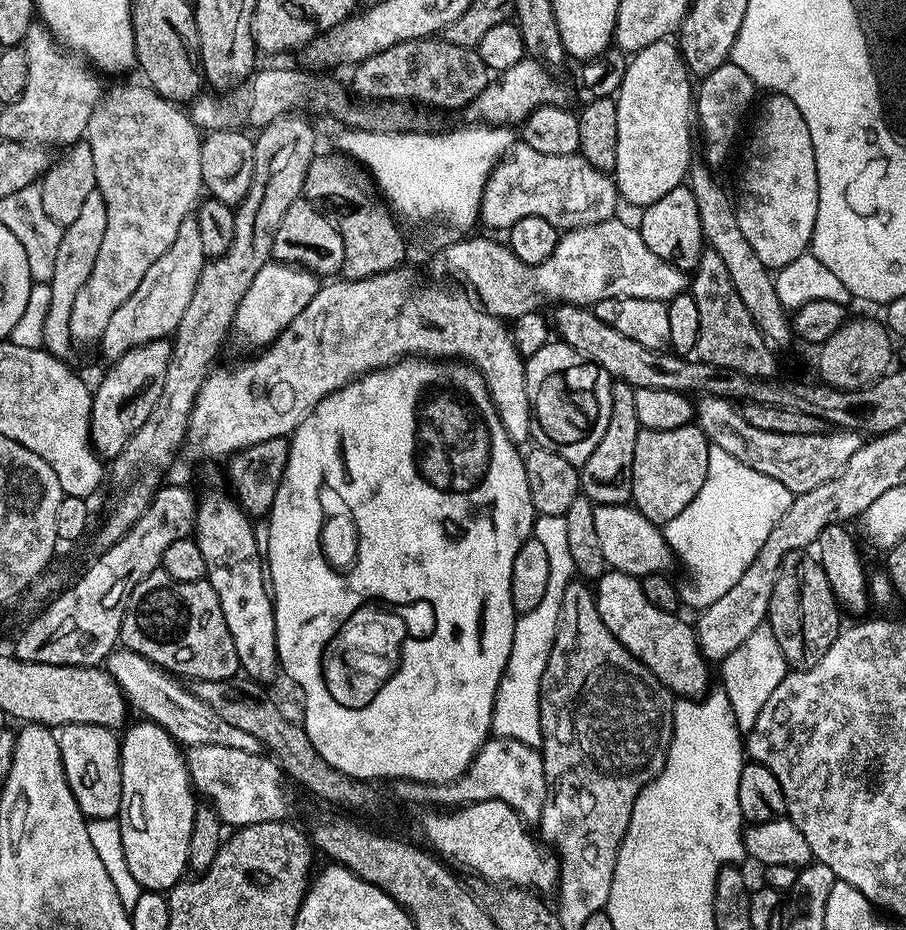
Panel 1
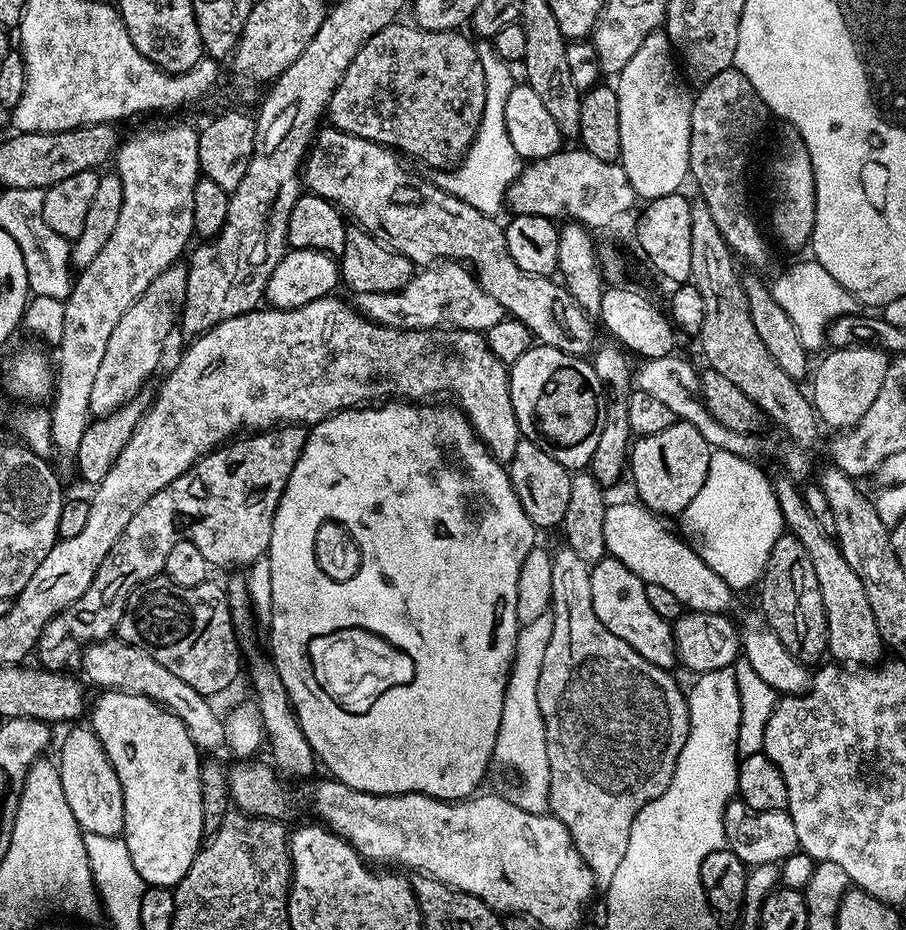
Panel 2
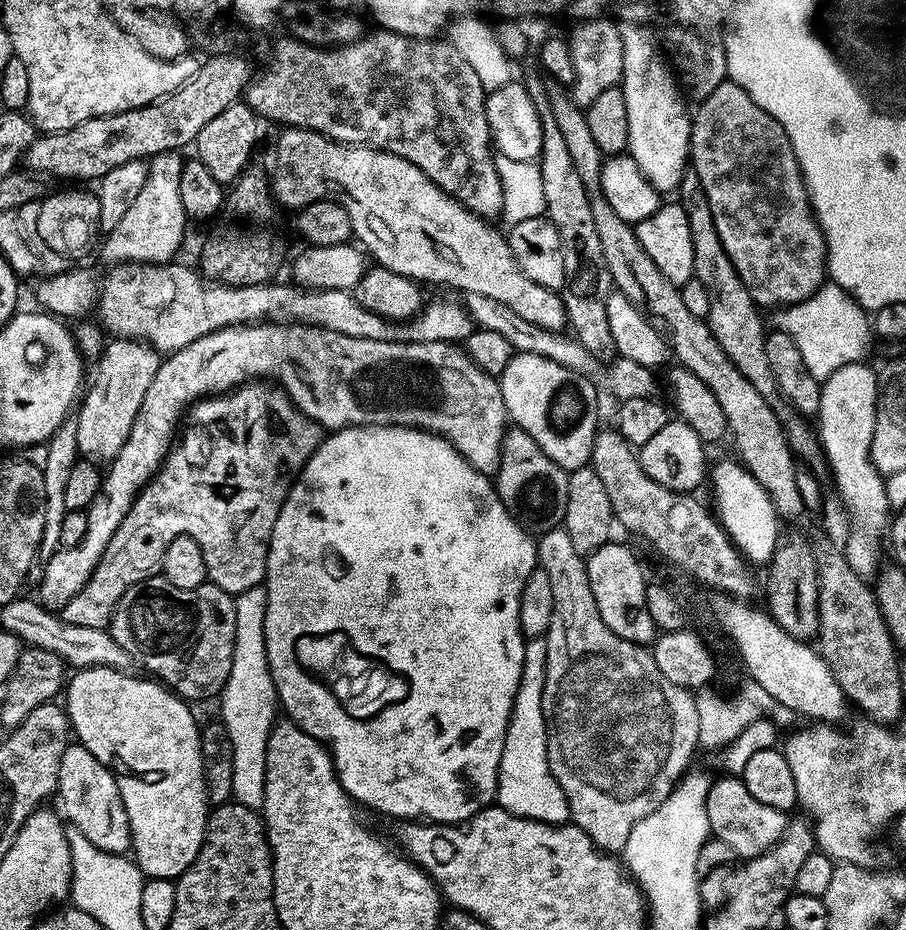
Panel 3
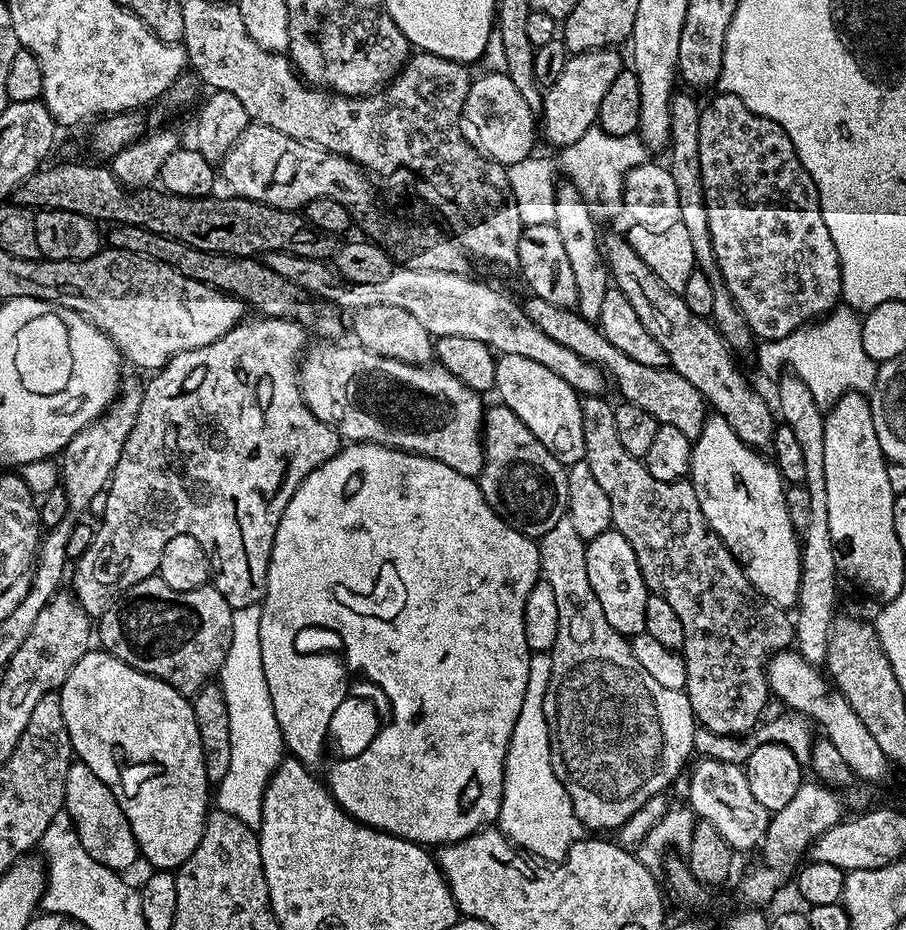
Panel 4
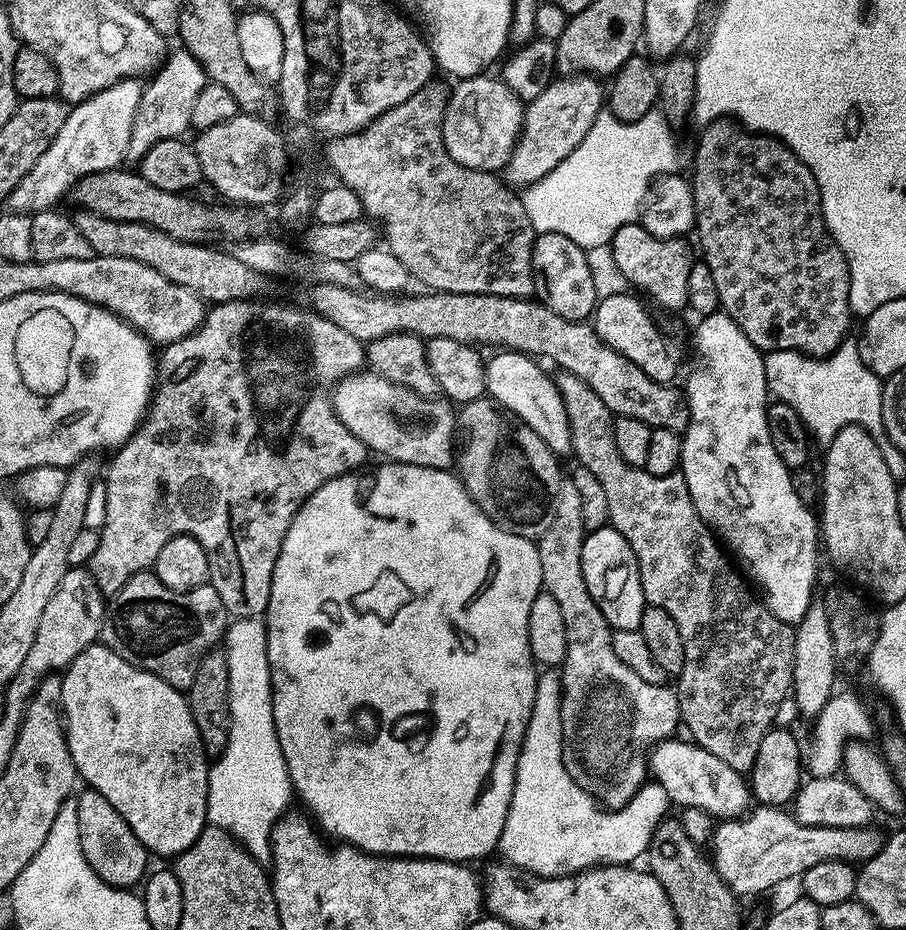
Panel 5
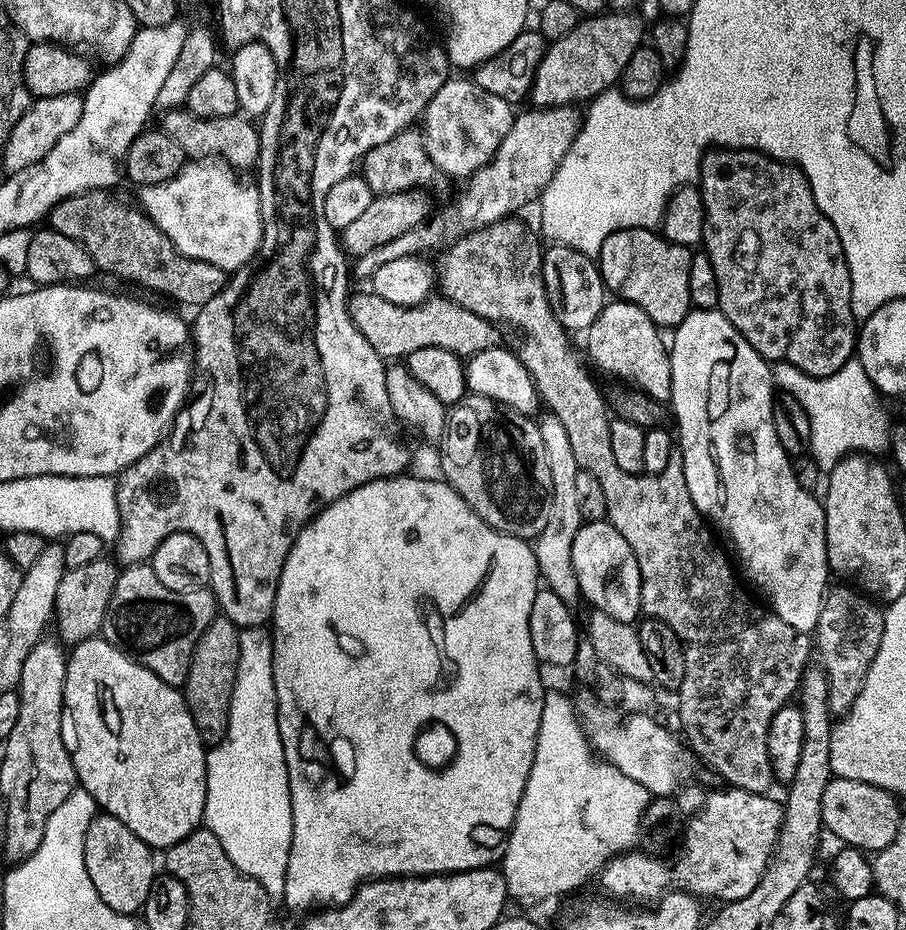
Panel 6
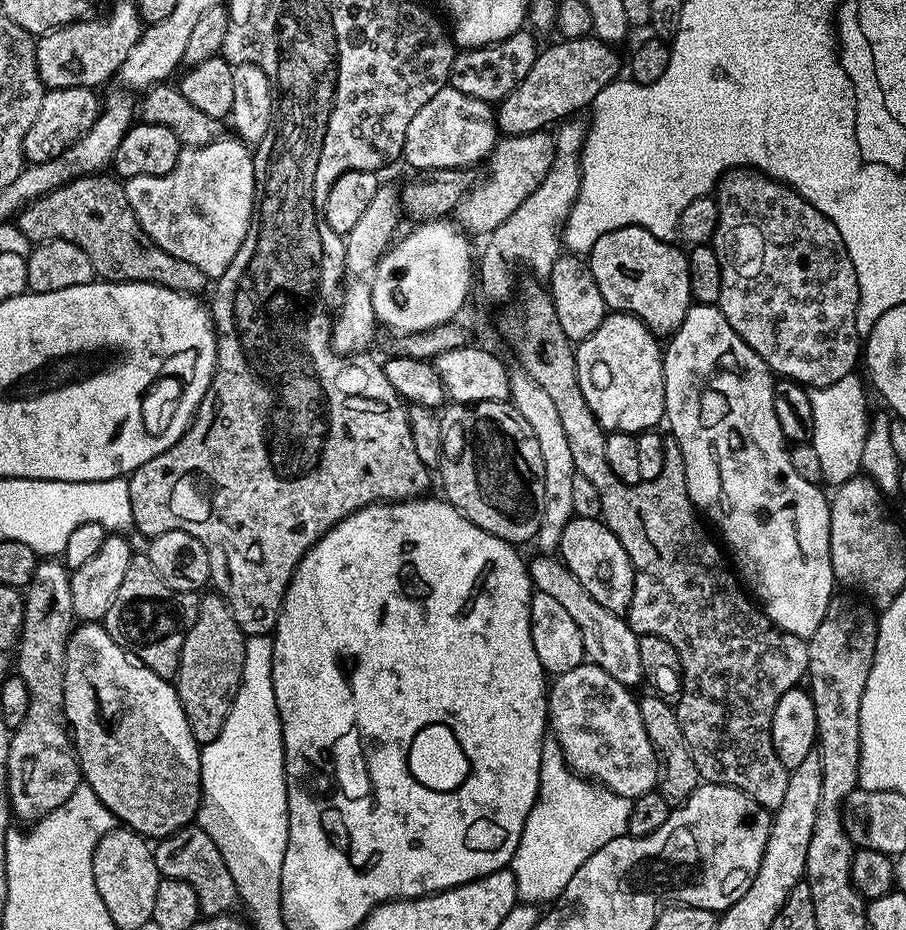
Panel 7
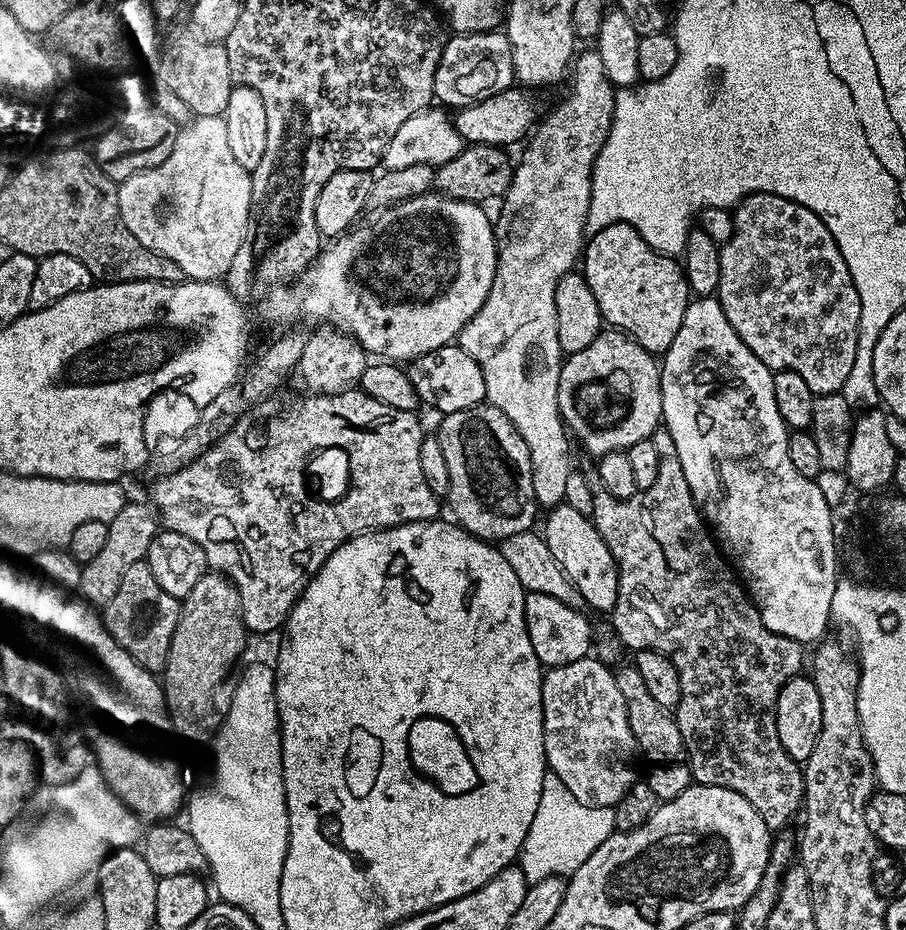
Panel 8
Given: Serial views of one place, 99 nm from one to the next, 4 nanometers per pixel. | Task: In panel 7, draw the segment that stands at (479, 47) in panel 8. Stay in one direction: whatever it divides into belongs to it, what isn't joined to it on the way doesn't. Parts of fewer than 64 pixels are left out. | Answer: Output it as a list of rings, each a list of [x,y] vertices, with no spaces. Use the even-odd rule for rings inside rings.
[[[521,30],[497,44],[487,44],[481,48],[466,48],[457,51],[452,59],[448,84],[462,94],[470,94],[470,98],[499,102],[505,100],[510,90],[517,88],[530,74],[530,66],[534,66],[538,55],[536,40],[528,30]]]

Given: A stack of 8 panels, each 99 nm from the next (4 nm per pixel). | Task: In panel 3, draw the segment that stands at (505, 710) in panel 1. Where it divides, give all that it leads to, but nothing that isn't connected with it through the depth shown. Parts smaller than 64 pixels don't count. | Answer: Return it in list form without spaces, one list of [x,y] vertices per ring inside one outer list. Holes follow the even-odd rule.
[[[532,638],[524,646],[524,665],[522,678],[518,686],[518,694],[514,698],[514,706],[510,714],[510,722],[506,730],[506,742],[502,746],[502,762],[498,770],[498,786],[495,803],[510,814],[521,816],[527,820],[537,820],[543,824],[562,824],[569,819],[566,794],[562,794],[562,786],[554,778],[548,761],[548,727],[542,710],[542,690],[546,686],[546,646],[547,639]]]

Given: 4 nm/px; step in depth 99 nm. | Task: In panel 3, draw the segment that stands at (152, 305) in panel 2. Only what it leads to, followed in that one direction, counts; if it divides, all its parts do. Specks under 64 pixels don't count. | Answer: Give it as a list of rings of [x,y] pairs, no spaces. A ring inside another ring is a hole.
[[[112,338],[105,343],[100,359],[94,364],[96,373],[93,376],[91,373],[90,383],[75,413],[77,416],[74,416],[78,452],[83,459],[110,462],[118,450],[122,450],[130,426],[134,426],[134,418],[138,418],[138,406],[142,406],[142,398],[146,398],[146,389],[154,382],[154,374],[158,374],[161,359],[161,353],[147,342]]]

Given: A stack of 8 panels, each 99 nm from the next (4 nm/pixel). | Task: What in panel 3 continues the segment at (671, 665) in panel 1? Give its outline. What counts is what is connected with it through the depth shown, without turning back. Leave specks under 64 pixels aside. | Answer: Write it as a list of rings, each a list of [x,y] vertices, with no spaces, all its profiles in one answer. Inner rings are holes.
[[[603,544],[587,557],[590,590],[594,590],[594,602],[598,602],[598,614],[618,638],[626,638],[631,644],[651,645],[658,635],[654,618],[644,609],[649,581],[644,580],[644,568],[640,560],[624,544]]]

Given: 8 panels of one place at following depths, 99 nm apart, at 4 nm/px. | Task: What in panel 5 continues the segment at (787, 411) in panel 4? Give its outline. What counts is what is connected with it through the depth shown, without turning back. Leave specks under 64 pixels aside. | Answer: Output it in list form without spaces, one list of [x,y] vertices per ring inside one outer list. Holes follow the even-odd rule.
[[[813,602],[806,610],[806,614],[794,625],[796,637],[794,638],[794,662],[792,663],[792,690],[791,695],[796,696],[796,708],[802,715],[808,718],[815,718],[822,714],[826,702],[837,691],[836,688],[836,668],[838,661],[836,651],[834,650],[834,638],[830,635],[830,618],[828,612],[824,609],[823,603]]]

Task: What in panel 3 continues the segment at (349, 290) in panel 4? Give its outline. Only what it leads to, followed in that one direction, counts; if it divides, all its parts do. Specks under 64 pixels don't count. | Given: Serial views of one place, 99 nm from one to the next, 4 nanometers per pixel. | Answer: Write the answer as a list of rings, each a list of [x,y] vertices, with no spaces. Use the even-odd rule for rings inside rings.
[[[468,296],[466,311],[472,317],[472,323],[476,328],[494,330],[494,334],[502,334],[506,342],[516,352],[529,352],[538,354],[542,358],[550,358],[558,362],[558,366],[566,366],[566,370],[574,370],[579,376],[586,376],[596,385],[597,393],[613,396],[616,402],[626,398],[646,398],[655,393],[656,380],[653,369],[642,366],[638,362],[630,362],[630,358],[617,355],[616,359],[607,362],[595,360],[586,350],[586,346],[579,344],[571,335],[542,330],[540,326],[534,326],[534,322],[525,322],[519,314],[514,314],[502,302],[494,302],[494,298],[482,298],[481,296]]]

